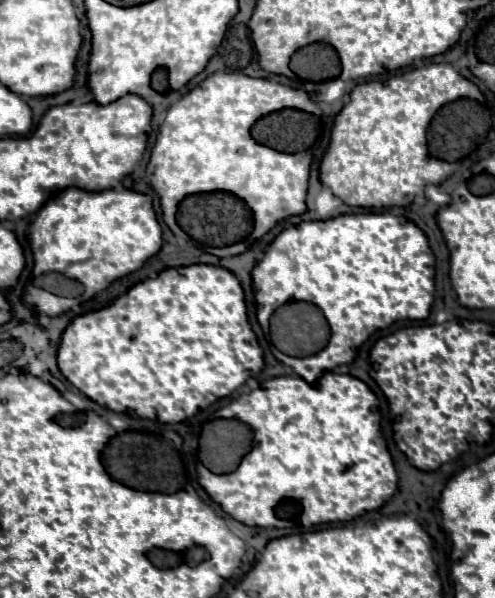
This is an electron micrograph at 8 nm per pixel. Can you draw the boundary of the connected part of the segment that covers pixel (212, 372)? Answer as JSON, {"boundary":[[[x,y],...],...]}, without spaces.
{"boundary":[[[195,264],[195,266],[189,266],[189,268],[163,270],[157,278],[149,278],[149,280],[139,282],[137,286],[133,286],[127,294],[117,298],[111,306],[89,312],[89,314],[83,314],[83,316],[77,316],[75,320],[71,320],[71,324],[67,326],[67,330],[65,330],[63,338],[61,338],[57,364],[59,364],[61,372],[63,372],[63,376],[75,388],[79,388],[85,396],[89,396],[93,402],[101,404],[103,408],[109,408],[113,412],[135,418],[153,420],[154,415],[159,422],[183,422],[183,420],[191,418],[193,414],[197,414],[197,412],[205,410],[207,406],[211,406],[215,400],[231,394],[237,386],[245,384],[249,380],[249,376],[259,374],[265,360],[263,360],[263,348],[259,346],[257,336],[251,330],[249,318],[247,318],[247,304],[245,304],[245,292],[241,288],[241,282],[227,268],[211,266],[211,264]]]}

